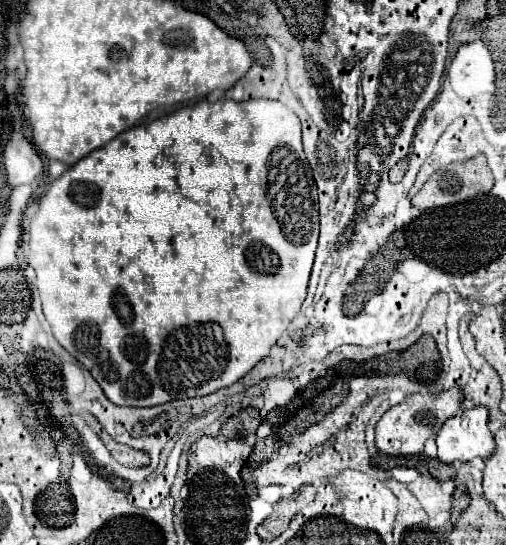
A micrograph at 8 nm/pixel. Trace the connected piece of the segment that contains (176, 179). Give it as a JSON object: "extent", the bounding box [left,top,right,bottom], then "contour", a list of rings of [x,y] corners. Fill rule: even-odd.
{"extent":[28,99,318,407],"contour":[[[200,99],[192,107],[178,109],[170,115],[120,133],[114,137],[114,141],[86,155],[82,161],[78,161],[78,165],[68,167],[58,179],[52,181],[48,193],[40,199],[38,213],[32,219],[28,265],[38,275],[36,283],[42,309],[54,337],[92,373],[112,403],[152,407],[174,399],[208,395],[224,389],[244,377],[260,359],[264,359],[270,347],[286,331],[288,323],[298,315],[300,305],[306,299],[308,277],[318,241],[316,183],[312,179],[306,155],[302,161],[294,161],[298,153],[304,153],[300,135],[302,129],[298,115],[280,101],[250,99],[236,103],[234,99],[218,99],[216,103],[210,103],[208,99]],[[274,153],[282,153],[282,161],[274,161]]]}

